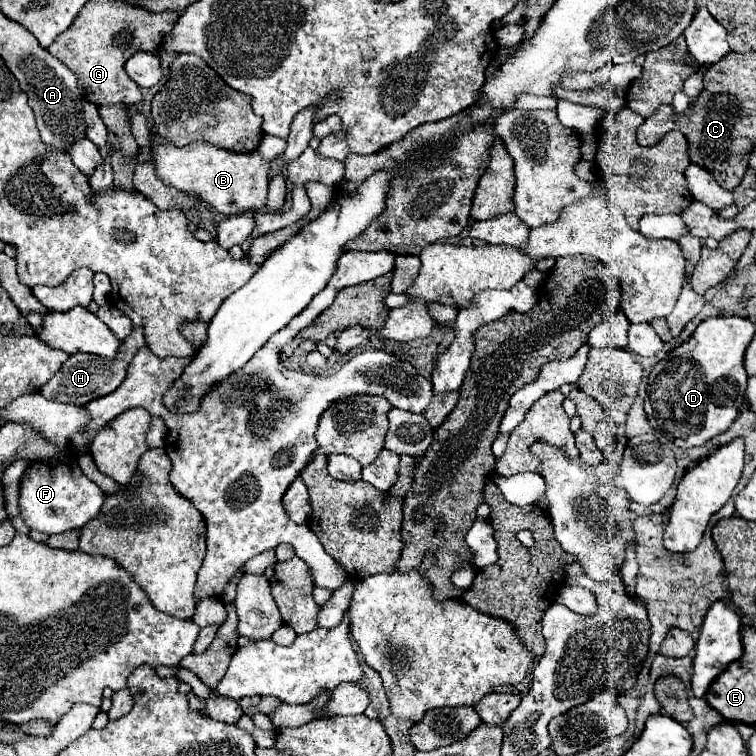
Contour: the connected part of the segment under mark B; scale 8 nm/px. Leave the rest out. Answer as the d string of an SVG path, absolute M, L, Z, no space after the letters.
M198 141L186 147L176 147L174 143L164 143L160 147L152 145L152 155L156 163L156 173L162 181L174 185L176 189L202 195L204 201L210 203L218 213L254 213L266 203L270 161L266 161L258 149L254 153L234 153L212 143Z

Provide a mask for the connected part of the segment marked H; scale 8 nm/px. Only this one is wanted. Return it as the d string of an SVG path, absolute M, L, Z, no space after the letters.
M134 329L130 333L130 337L120 345L116 357L112 357L112 359L106 359L106 357L100 359L100 355L90 355L90 353L74 353L74 355L70 355L62 363L62 367L58 369L58 373L40 389L40 393L46 399L50 399L50 401L76 403L76 405L84 405L88 401L104 397L104 395L116 391L122 385L122 381L126 379L126 369L128 369L132 357L138 353L140 347L144 347L142 331Z

